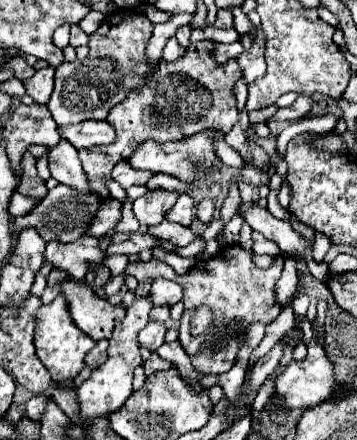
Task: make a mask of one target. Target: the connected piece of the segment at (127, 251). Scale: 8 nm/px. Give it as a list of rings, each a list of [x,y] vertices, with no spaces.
[[[126,240],[119,244],[111,244],[106,250],[107,256],[112,256],[115,254],[129,256],[138,253],[139,253],[138,247],[130,240]]]

